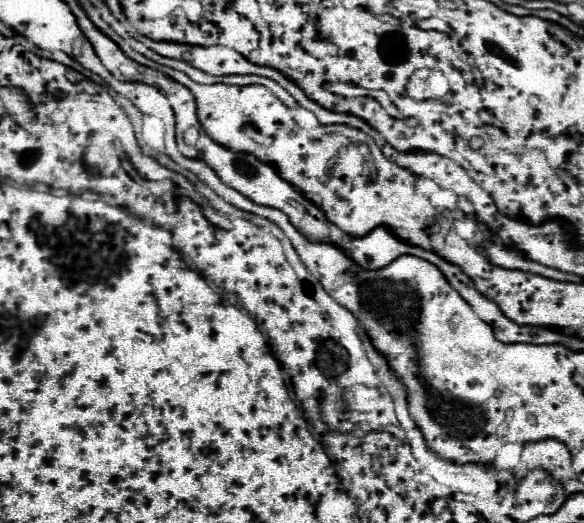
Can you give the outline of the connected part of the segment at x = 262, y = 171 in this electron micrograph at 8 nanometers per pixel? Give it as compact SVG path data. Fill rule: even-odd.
M200 133L200 139L198 139L198 143L196 143L194 147L190 147L190 145L184 143L184 145L178 147L178 149L180 149L180 153L182 153L184 157L204 159L204 161L216 171L216 175L224 181L224 185L240 191L242 195L246 195L246 197L252 199L254 203L258 203L258 205L268 205L268 207L274 207L274 209L280 209L282 213L286 213L288 219L290 219L290 223L292 223L294 227L298 227L300 219L304 217L304 211L306 211L308 215L314 215L316 219L326 219L324 213L322 213L314 203L310 203L310 201L308 201L300 191L296 191L290 183L286 183L284 179L280 179L280 175L278 175L270 165L258 161L258 159L256 159L254 155L250 155L250 153L240 153L240 151L234 151L234 153L232 153L228 147L218 145L218 143L216 143L214 139L210 139L206 133Z

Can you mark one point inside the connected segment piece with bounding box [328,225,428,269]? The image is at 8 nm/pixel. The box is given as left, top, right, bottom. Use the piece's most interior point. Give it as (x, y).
(373, 251)

